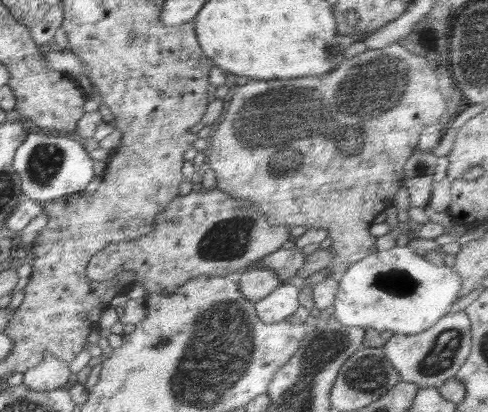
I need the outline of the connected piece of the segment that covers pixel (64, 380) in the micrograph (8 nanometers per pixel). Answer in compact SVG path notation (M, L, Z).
M46 354L34 368L23 374L26 387L36 391L51 391L70 384L74 379L70 364L66 361Z

